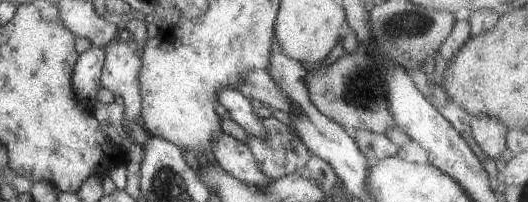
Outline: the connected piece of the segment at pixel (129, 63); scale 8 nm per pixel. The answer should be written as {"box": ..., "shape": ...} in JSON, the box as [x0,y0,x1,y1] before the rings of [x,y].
{"box":[100,38,142,124],"shape":[[[119,38],[111,41],[105,48],[106,59],[102,66],[100,86],[111,90],[114,96],[121,96],[124,105],[124,120],[127,123],[141,124],[142,96],[140,93],[139,73],[142,67],[139,51],[131,43],[125,43]]]}

